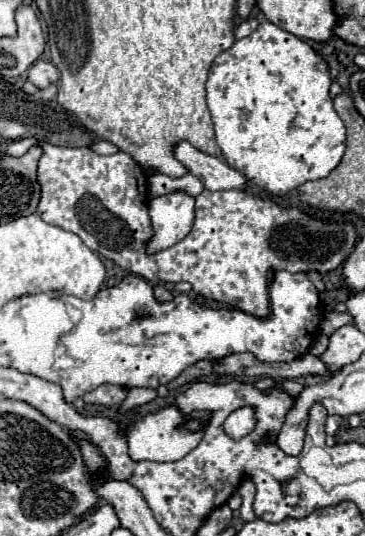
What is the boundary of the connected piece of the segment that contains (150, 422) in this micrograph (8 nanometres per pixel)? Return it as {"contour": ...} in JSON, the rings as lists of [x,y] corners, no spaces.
{"contour":[[[165,406],[157,412],[149,412],[145,418],[137,420],[127,430],[127,442],[129,442],[129,456],[133,460],[155,460],[155,462],[175,462],[181,460],[189,450],[193,450],[203,432],[189,432],[187,428],[181,428],[185,422],[185,416],[175,406]]]}

